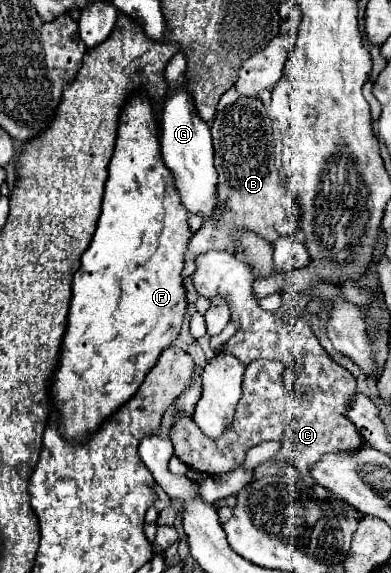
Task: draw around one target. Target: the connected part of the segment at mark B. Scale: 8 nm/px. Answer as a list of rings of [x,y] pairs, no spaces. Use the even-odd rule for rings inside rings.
[[[238,99],[230,107],[222,109],[216,113],[212,121],[212,141],[214,141],[214,165],[218,171],[218,187],[216,187],[216,217],[212,221],[204,221],[204,225],[194,233],[190,247],[186,251],[186,267],[182,272],[184,277],[184,287],[187,293],[188,303],[192,305],[198,298],[198,293],[192,293],[192,274],[196,271],[196,257],[200,253],[208,253],[212,249],[216,251],[230,251],[230,253],[242,253],[240,241],[234,239],[234,233],[238,229],[246,229],[256,233],[258,237],[264,237],[270,245],[274,245],[276,237],[282,235],[292,235],[298,229],[298,209],[294,203],[294,197],[284,189],[282,183],[282,173],[276,161],[276,147],[274,147],[274,137],[272,137],[272,119],[268,117],[264,105],[260,99]]]

